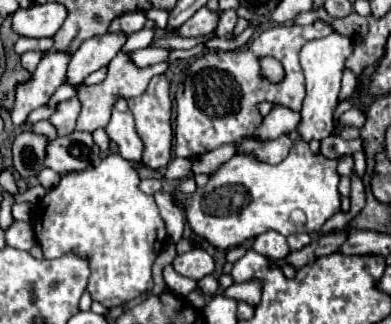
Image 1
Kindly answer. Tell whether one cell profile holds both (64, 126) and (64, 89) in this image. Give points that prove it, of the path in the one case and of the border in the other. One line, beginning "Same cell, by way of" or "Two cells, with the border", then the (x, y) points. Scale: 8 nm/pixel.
Two cells, with the border (55, 107), (57, 104), (59, 104), (59, 102), (64, 102), (65, 100), (69, 100), (69, 98), (73, 98), (73, 96), (77, 96)

